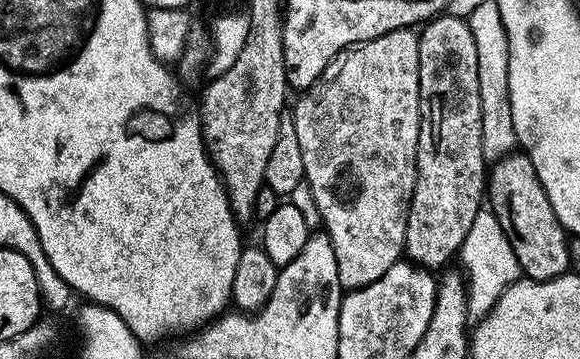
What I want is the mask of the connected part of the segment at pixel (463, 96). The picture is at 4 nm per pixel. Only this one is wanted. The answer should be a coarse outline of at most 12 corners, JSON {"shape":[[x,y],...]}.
{"shape":[[463,17],[418,34],[404,241],[429,272],[486,202],[478,52]]}

